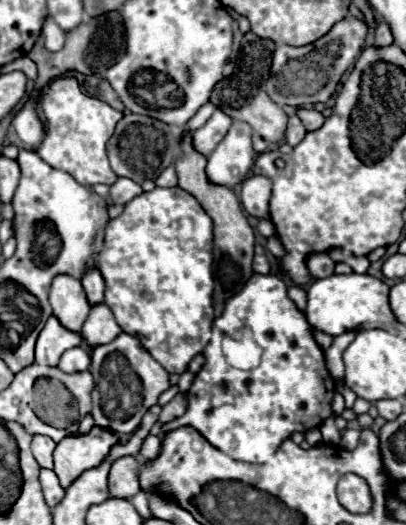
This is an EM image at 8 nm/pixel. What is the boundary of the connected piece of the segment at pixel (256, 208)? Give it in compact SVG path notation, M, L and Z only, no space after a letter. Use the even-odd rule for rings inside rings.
M250 176L242 182L240 202L244 210L254 218L268 218L268 200L270 200L272 182L266 176Z

